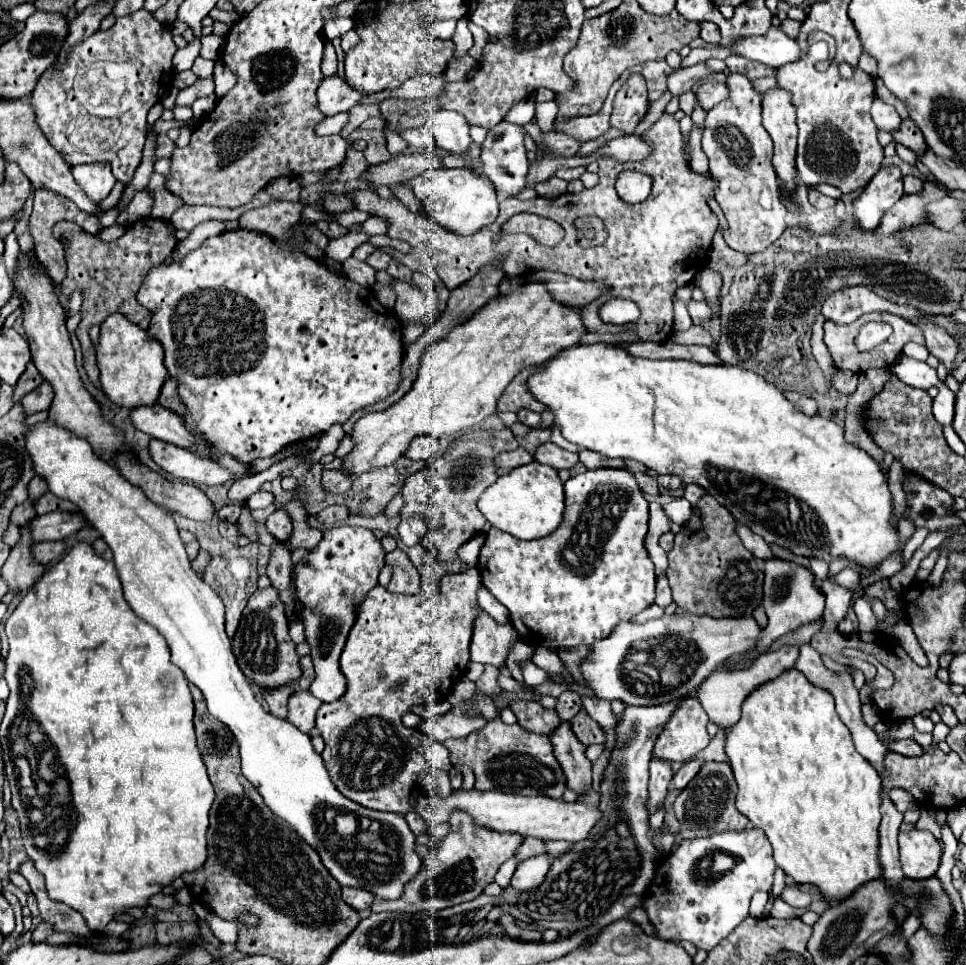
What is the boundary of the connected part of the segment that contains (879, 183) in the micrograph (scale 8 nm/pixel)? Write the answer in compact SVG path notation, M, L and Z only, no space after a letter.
M896 166L882 168L854 200L854 218L858 228L874 230L884 212L890 210L900 196L904 196L900 170Z

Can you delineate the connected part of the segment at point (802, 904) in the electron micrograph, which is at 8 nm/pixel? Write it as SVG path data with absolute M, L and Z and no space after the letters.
M786 886L784 892L782 892L782 900L786 900L794 908L808 908L812 904L814 896L806 894L806 892L800 892L794 886Z

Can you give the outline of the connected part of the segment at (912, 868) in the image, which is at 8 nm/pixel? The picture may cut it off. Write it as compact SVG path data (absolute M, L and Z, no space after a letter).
M926 830L898 834L900 864L906 878L930 878L940 866L940 842Z

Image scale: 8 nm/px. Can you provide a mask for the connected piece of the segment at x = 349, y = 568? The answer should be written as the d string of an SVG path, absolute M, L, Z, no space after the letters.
M338 526L324 530L322 542L296 566L296 594L304 604L302 622L306 626L306 640L314 660L316 678L310 692L322 702L334 702L344 696L348 684L340 670L340 654L348 632L356 620L356 608L370 588L378 584L378 572L384 566L386 552L380 540L368 528Z

